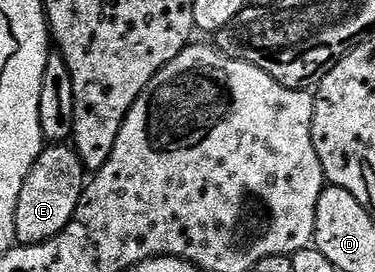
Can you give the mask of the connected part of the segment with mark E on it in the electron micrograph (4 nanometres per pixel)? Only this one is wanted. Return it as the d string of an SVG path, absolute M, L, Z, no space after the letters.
M47 144L36 159L16 203L16 241L18 245L39 245L64 231L73 219L88 184L88 171L73 144Z

